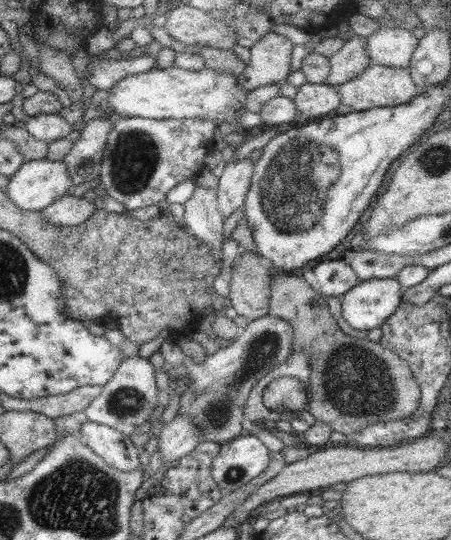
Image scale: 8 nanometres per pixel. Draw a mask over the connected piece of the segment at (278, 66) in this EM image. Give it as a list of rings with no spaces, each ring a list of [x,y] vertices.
[[[276,32],[267,33],[253,45],[251,59],[236,77],[241,89],[249,92],[275,83],[285,83],[290,75],[293,43]]]

